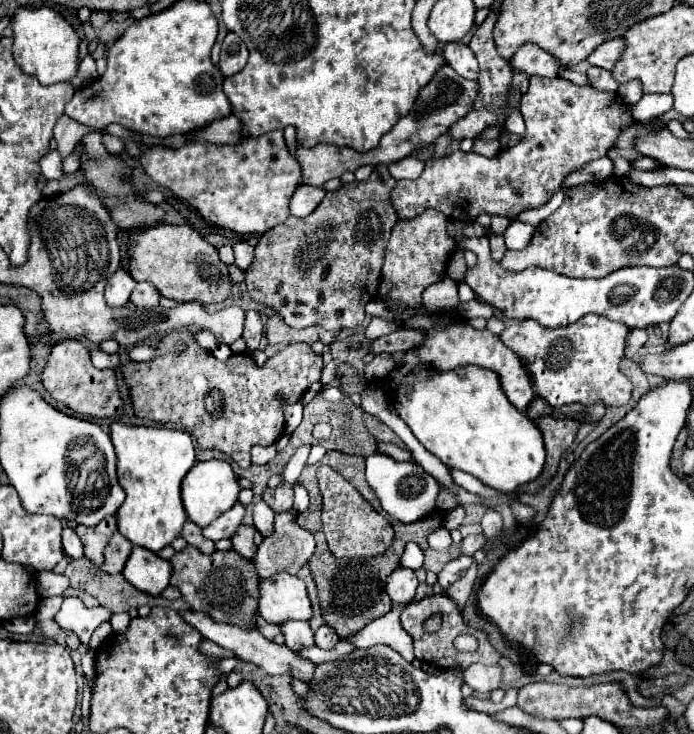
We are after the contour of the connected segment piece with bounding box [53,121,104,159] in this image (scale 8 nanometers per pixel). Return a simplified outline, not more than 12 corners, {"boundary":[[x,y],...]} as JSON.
{"boundary":[[57,121],[53,139],[65,159],[75,143],[91,129],[77,121]]}

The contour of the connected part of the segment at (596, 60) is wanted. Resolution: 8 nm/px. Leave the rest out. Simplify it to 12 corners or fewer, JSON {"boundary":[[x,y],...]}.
{"boundary":[[621,39],[603,43],[587,61],[597,67],[613,69],[625,49]]}

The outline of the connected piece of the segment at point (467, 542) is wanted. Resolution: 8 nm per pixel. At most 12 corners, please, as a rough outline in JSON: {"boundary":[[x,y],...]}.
{"boundary":[[483,533],[463,539],[463,553],[473,555],[485,547]]}

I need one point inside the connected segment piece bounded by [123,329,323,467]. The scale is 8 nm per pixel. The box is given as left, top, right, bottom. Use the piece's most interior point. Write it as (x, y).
(230, 405)

